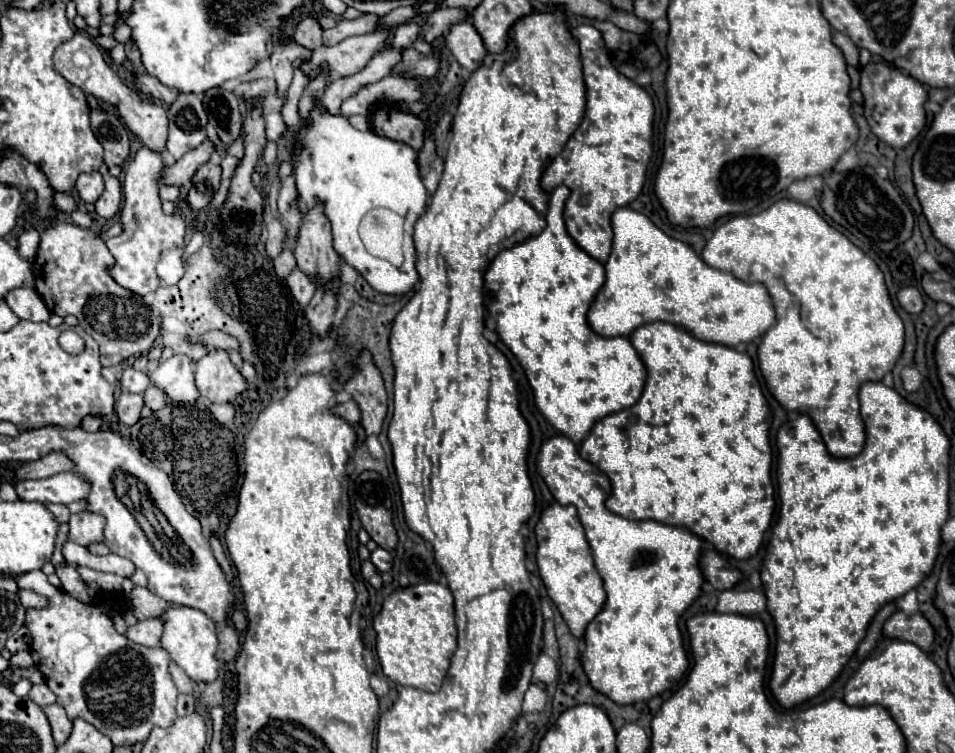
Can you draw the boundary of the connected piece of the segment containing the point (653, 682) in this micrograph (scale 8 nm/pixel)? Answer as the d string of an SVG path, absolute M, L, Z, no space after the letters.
M554 436L542 444L538 454L538 468L554 498L562 506L572 504L578 510L580 522L586 530L586 538L594 554L596 570L604 580L604 590L608 596L602 612L588 624L584 636L586 652L582 654L582 664L590 684L616 704L644 702L670 690L676 682L682 680L690 666L678 620L702 592L702 538L682 526L668 526L662 522L630 522L618 514L612 514L606 508L606 500L612 492L610 478L594 464L580 458L574 442L566 436Z

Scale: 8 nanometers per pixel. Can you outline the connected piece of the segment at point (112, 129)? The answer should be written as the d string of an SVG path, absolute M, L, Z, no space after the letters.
M92 112L92 130L104 146L104 162L108 166L120 166L130 152L128 134L122 120L116 114Z

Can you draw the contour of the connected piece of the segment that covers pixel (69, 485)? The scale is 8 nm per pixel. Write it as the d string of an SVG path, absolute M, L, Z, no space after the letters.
M62 472L44 480L18 480L14 488L20 500L36 500L42 504L70 504L86 498L90 492L90 484L76 472Z

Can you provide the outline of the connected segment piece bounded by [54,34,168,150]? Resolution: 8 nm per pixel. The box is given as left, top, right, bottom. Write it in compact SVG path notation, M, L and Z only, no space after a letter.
M74 34L72 40L60 44L58 52L54 54L54 66L60 76L64 76L70 84L78 86L86 94L96 96L102 102L116 104L118 114L126 122L126 126L140 138L144 146L152 146L152 150L164 150L166 148L166 138L168 138L168 116L166 110L154 102L144 102L136 90L128 88L120 76L112 70L112 66L104 60L104 54L100 46L90 40L86 34Z

